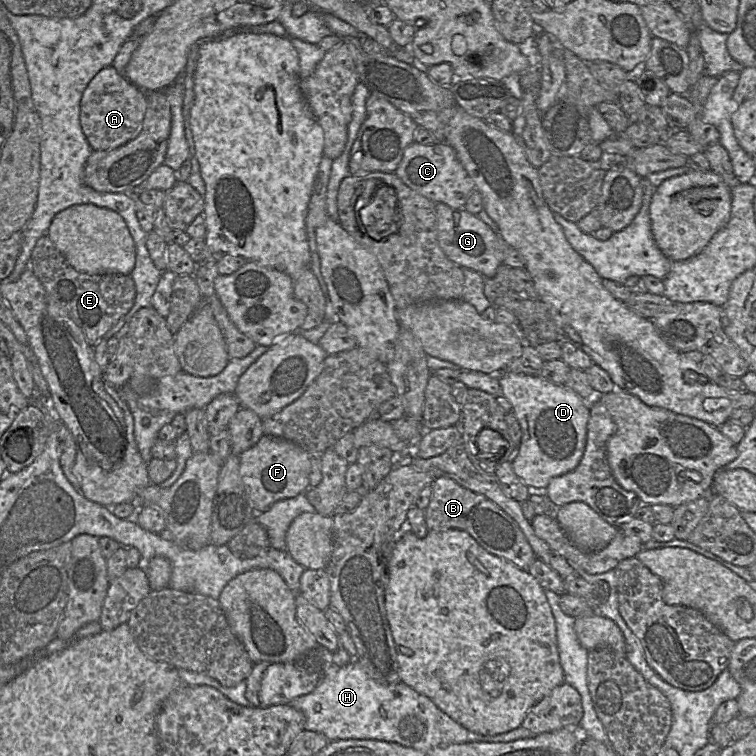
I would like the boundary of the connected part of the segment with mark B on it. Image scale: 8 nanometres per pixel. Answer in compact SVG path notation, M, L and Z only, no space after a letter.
M437 478L431 484L432 497L424 510L429 531L459 529L469 533L486 551L527 571L537 559L524 533L505 511L482 494L462 487L450 478Z

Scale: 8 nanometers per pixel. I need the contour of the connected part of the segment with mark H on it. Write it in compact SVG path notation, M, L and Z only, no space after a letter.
M348 632L339 633L338 637L340 647L331 652L332 666L326 667L326 675L321 682L312 692L290 703L305 716L304 730L321 733L329 742L378 740L424 751L454 743L510 742L537 736L521 726L493 736L471 732L440 710L428 697L403 682L391 685L377 682L357 660L351 662L357 651Z

